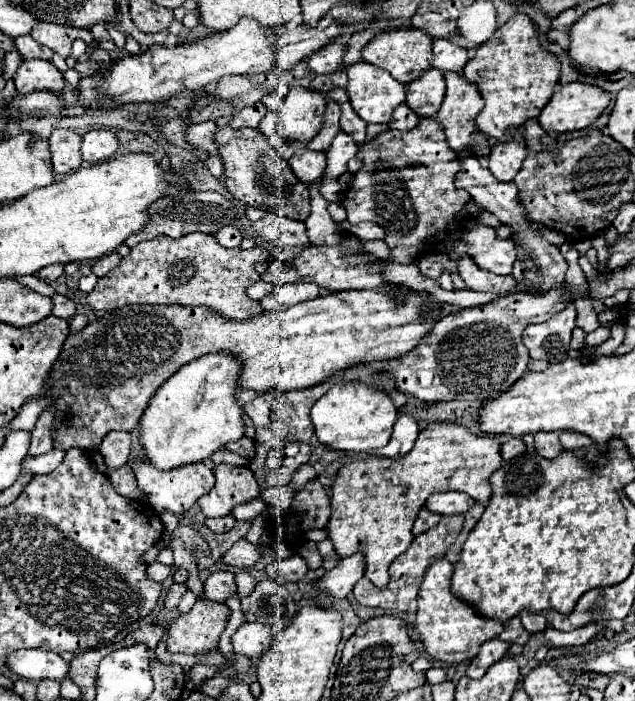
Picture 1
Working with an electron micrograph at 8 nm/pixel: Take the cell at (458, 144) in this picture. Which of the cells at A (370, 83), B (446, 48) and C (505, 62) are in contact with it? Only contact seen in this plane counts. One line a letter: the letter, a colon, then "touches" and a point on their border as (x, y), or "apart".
A: apart
B: touches (453, 71)
C: touches (479, 93)

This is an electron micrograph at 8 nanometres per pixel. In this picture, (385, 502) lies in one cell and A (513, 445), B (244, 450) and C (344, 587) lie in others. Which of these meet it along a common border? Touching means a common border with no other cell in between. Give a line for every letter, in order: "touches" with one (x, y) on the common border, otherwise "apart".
A: touches (500, 452)
B: apart
C: touches (363, 555)

